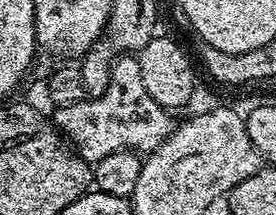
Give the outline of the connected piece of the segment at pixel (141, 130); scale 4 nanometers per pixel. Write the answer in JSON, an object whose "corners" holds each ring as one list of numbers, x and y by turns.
{"corners":[[126,55,113,67,111,83,102,97,71,101,60,106,51,120,71,142,72,148,83,160,96,163,113,152,136,151,141,155,153,153,173,133,174,114,159,107,151,95,143,92,136,56]]}

